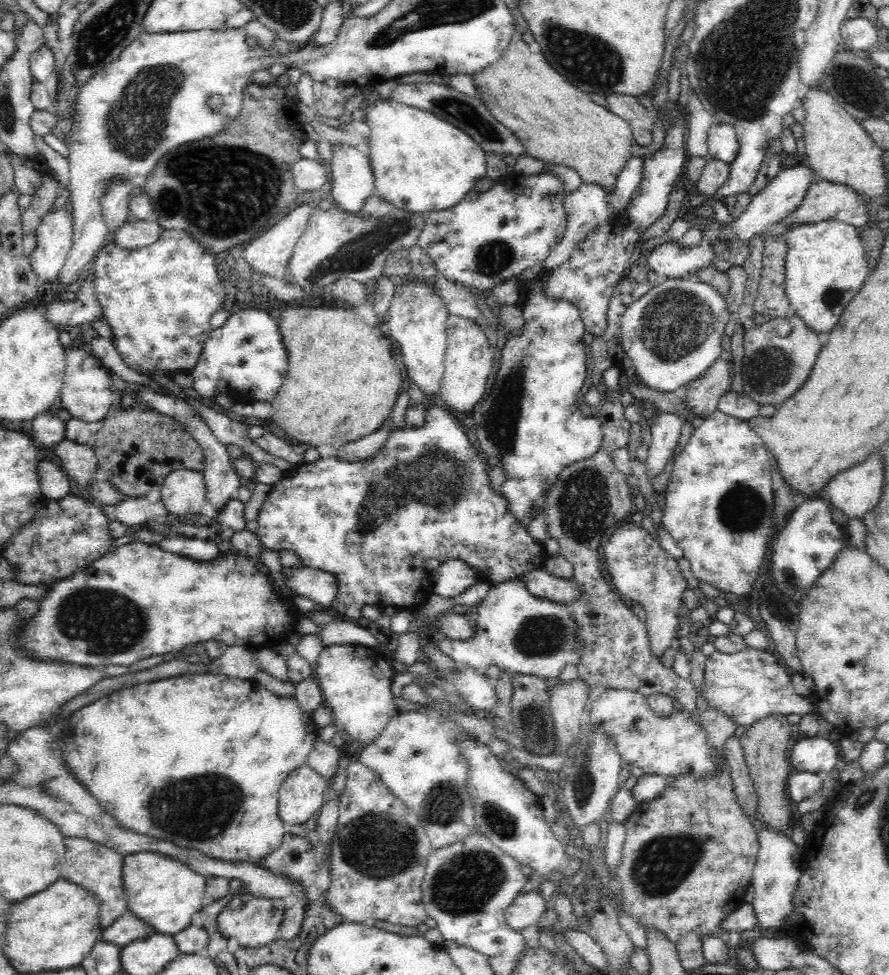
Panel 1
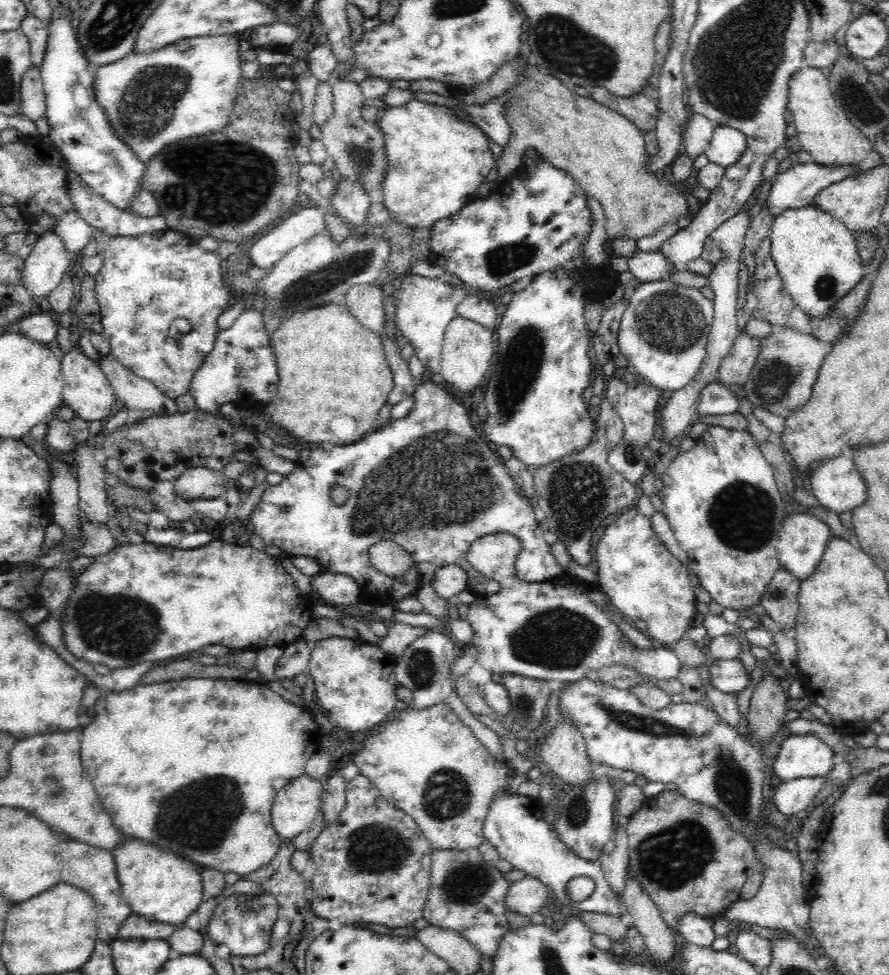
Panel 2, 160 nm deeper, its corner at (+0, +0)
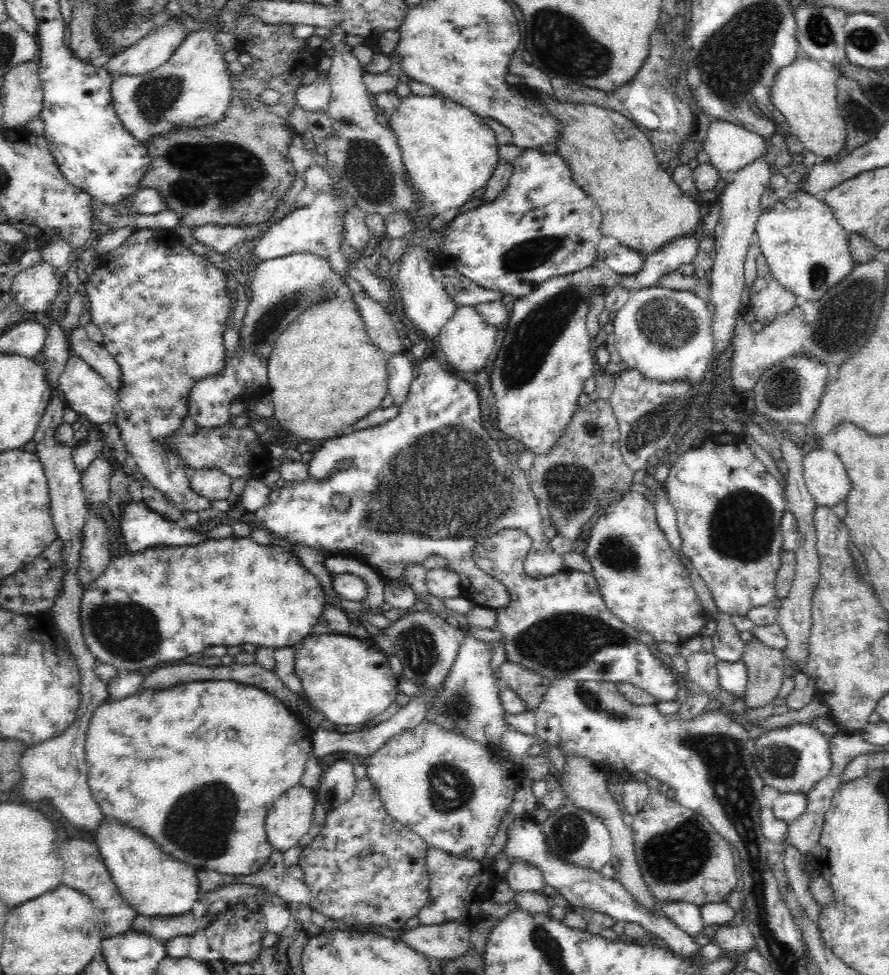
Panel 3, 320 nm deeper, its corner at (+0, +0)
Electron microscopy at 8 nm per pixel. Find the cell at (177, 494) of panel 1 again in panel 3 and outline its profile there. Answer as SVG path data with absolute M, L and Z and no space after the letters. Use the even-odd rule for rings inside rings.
M202 469L190 472L192 490L212 500L228 500L232 479L220 469Z

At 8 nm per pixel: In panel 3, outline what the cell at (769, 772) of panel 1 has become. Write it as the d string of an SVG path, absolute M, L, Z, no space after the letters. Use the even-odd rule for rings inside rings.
M753 637L745 644L741 661L746 665L748 682L740 703L760 708L779 696L781 684L789 673L782 650L770 648Z

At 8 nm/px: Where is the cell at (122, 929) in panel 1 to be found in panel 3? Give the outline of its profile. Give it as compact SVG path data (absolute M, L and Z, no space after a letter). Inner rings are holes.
M184 912L178 916L143 917L138 915L132 923L135 932L166 941L175 936L191 936L198 931L205 931L215 916L206 913L198 918L192 912Z

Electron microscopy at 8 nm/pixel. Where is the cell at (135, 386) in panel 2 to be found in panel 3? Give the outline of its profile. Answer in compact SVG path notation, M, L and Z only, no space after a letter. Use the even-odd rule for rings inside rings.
M78 325L67 331L69 347L72 355L82 358L84 363L90 365L108 385L118 391L122 387L122 373L116 360L103 348L88 337L85 328Z

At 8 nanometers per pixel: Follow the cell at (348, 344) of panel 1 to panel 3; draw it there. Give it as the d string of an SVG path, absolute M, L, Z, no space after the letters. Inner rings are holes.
M336 296L312 304L278 336L274 351L267 360L266 393L272 397L279 428L284 426L292 434L308 440L331 438L328 434L338 428L338 422L352 424L381 405L388 393L388 360L387 355L368 337L352 296ZM330 394L332 418L328 416Z

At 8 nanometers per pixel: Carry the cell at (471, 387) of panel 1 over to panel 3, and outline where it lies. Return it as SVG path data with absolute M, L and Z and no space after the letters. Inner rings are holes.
M466 305L457 307L454 315L444 324L437 340L448 361L448 366L458 372L476 372L480 370L488 356L492 354L497 340L498 328L482 319L475 306Z

